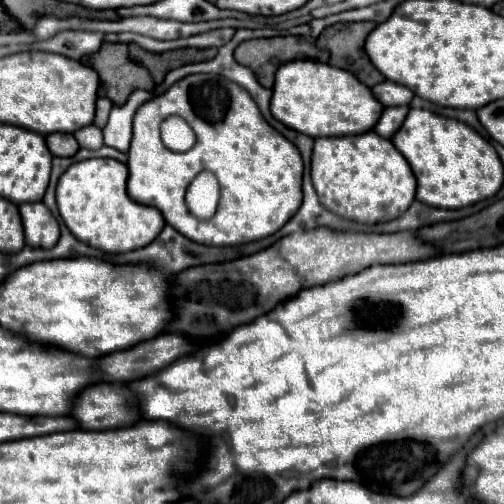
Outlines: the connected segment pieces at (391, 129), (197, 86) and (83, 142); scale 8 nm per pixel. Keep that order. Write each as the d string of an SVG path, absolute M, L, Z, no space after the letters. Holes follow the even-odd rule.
M400 106L400 108L384 108L378 124L374 126L374 130L384 136L384 138L392 138L394 132L400 128L400 124L404 122L406 114L408 114L408 106Z
M216 74L186 76L138 108L128 150L128 170L128 194L132 200L158 208L180 234L208 246L236 246L270 236L302 204L304 162L300 150L264 120L248 90ZM168 116L182 116L194 128L198 140L192 150L180 154L162 144L160 124ZM202 170L216 174L220 184L218 210L210 220L196 218L184 200L186 188Z
M94 124L90 126L84 126L80 130L76 130L76 140L82 148L88 148L88 150L98 150L100 146L104 146L104 138L102 138L102 130L96 128Z

